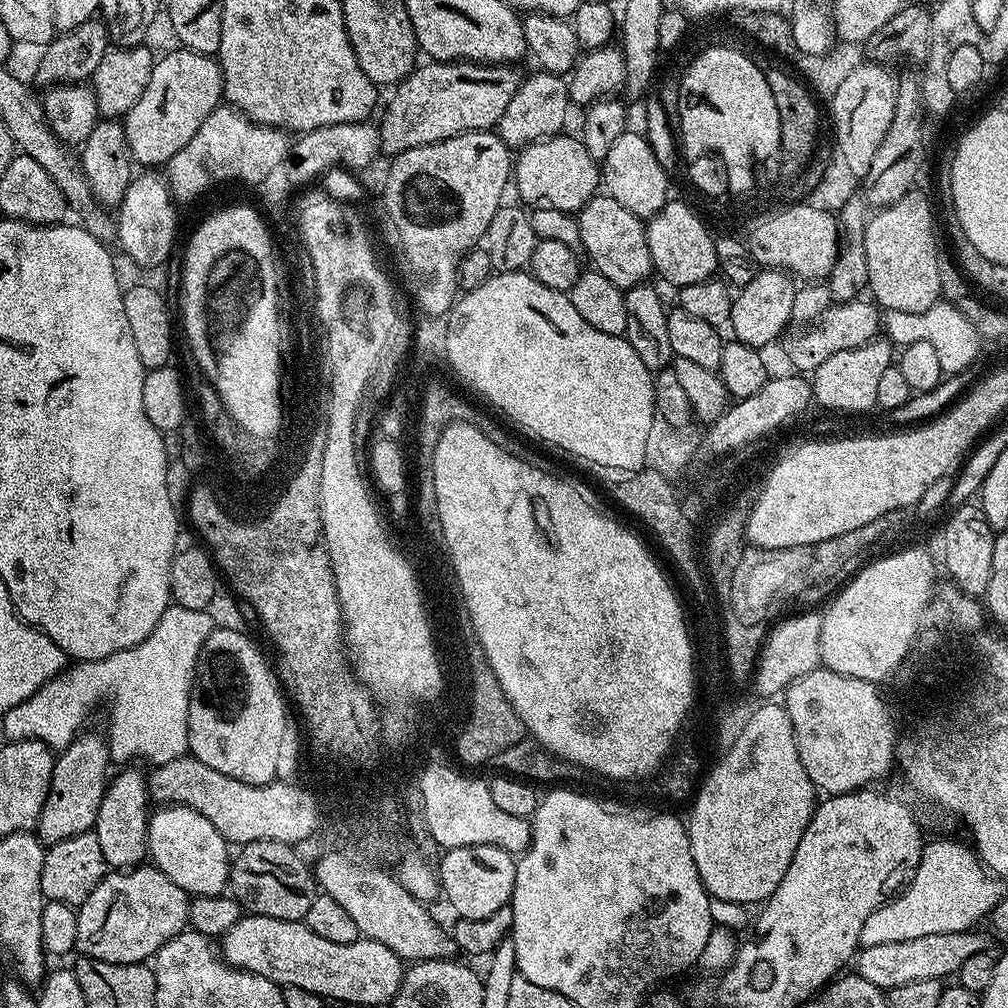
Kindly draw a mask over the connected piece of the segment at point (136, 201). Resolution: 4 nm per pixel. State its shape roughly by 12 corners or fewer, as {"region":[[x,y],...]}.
{"region":[[163,175],[133,177],[116,240],[136,265],[169,258],[177,205]]}

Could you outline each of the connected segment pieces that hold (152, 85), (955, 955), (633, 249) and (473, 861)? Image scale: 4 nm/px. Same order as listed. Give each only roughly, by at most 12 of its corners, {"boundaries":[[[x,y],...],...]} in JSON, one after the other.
{"boundaries":[[[177,47],[122,118],[137,165],[167,165],[221,107],[219,63]],[[980,930],[861,947],[855,975],[882,989],[955,977]],[[607,194],[578,213],[591,267],[627,290],[653,275],[645,221]],[[475,844],[443,853],[443,899],[459,918],[509,907],[513,853]]]}

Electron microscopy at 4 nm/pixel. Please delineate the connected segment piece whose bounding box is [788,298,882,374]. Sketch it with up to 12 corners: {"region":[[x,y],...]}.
{"region":[[871,299],[833,303],[788,344],[795,371],[811,374],[830,354],[877,339]]}

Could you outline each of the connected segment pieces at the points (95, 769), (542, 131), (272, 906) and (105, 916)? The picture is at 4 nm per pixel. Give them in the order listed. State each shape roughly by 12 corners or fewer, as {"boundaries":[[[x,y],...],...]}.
{"boundaries":[[[84,730],[59,755],[34,829],[45,845],[95,829],[110,757]],[[523,77],[498,125],[512,150],[561,135],[568,80]],[[289,844],[243,845],[229,891],[251,915],[303,921],[315,873]],[[155,866],[112,870],[78,906],[76,952],[151,961],[190,897]]]}

